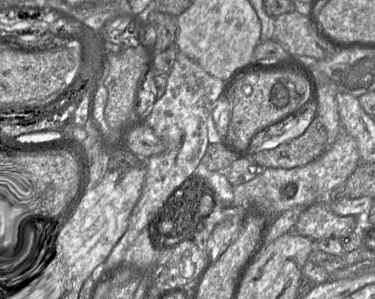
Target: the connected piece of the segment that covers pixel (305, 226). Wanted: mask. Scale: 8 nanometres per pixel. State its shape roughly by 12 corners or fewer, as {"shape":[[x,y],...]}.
{"shape":[[319,201],[293,231],[311,240],[341,239],[355,217],[339,216]]}

